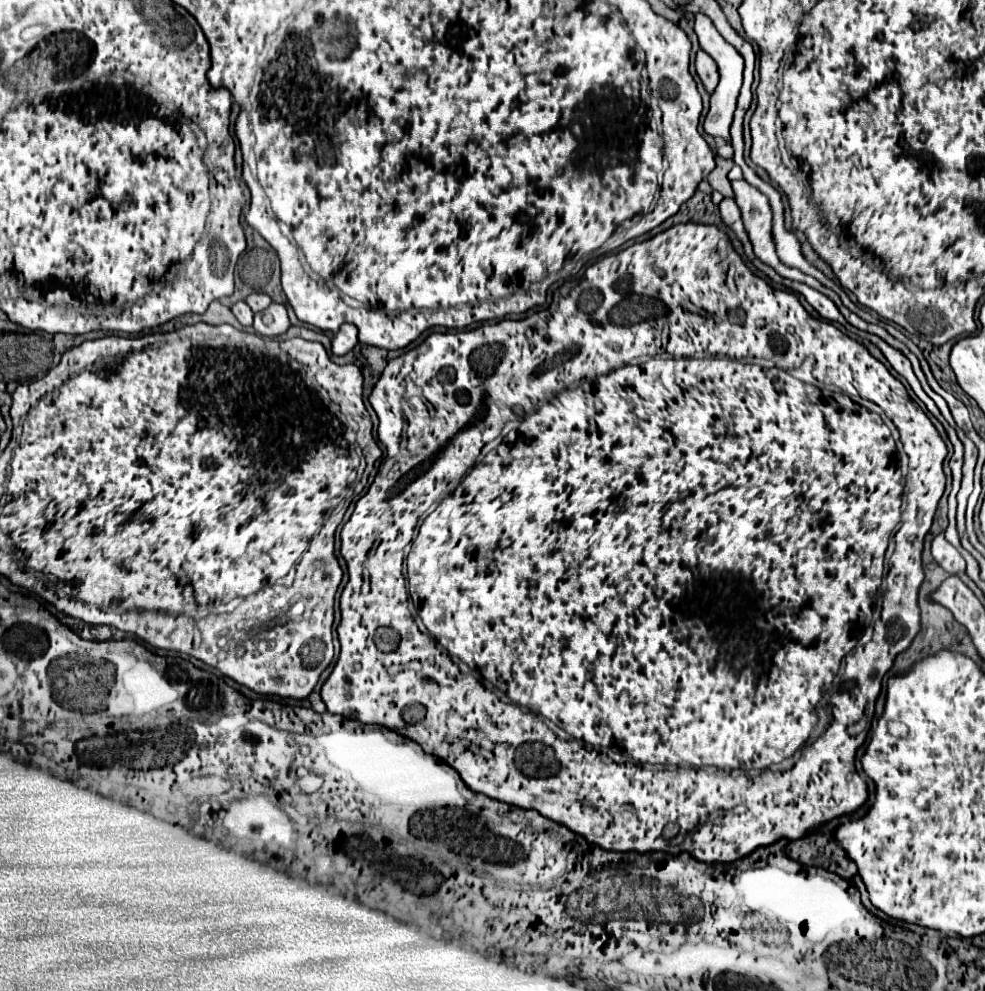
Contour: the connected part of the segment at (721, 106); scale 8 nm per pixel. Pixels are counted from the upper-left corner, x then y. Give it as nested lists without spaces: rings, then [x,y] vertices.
[[[696,15],[696,23],[694,23],[694,31],[698,35],[700,47],[716,61],[718,65],[718,73],[720,73],[720,83],[716,87],[716,91],[710,97],[710,111],[706,115],[704,121],[704,129],[706,133],[710,133],[716,139],[730,139],[730,123],[732,123],[732,115],[736,109],[736,99],[738,99],[738,91],[742,87],[742,71],[744,71],[744,59],[740,57],[740,53],[724,41],[724,37],[720,37],[720,33],[716,31],[716,27],[712,25],[712,21],[706,15]]]

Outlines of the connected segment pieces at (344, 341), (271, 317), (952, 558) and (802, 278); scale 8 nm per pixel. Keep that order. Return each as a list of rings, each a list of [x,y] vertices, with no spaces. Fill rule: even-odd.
[[[344,323],[332,339],[332,351],[334,351],[334,355],[344,355],[344,353],[352,351],[356,343],[358,343],[358,329],[350,323]]]
[[[272,303],[268,309],[254,315],[254,329],[262,337],[280,337],[290,327],[286,307],[282,303]]]
[[[940,533],[934,541],[932,541],[932,557],[934,561],[948,571],[950,575],[956,573],[964,573],[966,571],[966,561],[962,559],[962,555],[944,539],[944,533]]]
[[[732,181],[732,189],[734,189],[734,193],[736,193],[736,203],[738,203],[740,209],[742,209],[742,219],[744,219],[746,231],[748,231],[748,235],[750,235],[750,241],[752,241],[752,245],[754,245],[754,253],[756,253],[756,257],[758,257],[762,263],[770,265],[778,275],[782,275],[782,277],[786,277],[786,279],[796,279],[796,281],[800,281],[800,283],[806,283],[806,285],[810,285],[810,287],[814,287],[814,289],[820,289],[820,293],[826,293],[828,297],[832,297],[832,301],[840,307],[840,311],[842,311],[842,315],[846,317],[846,321],[852,323],[854,327],[858,327],[858,329],[866,331],[866,329],[868,329],[868,323],[862,321],[858,315],[854,315],[850,309],[846,309],[846,307],[842,305],[840,297],[838,297],[832,289],[826,289],[826,287],[824,287],[820,281],[816,281],[814,277],[804,275],[804,273],[800,273],[798,269],[792,269],[792,267],[780,263],[780,259],[776,257],[774,241],[772,241],[772,209],[770,209],[770,201],[768,201],[768,197],[764,197],[756,187],[748,185],[746,181]]]

